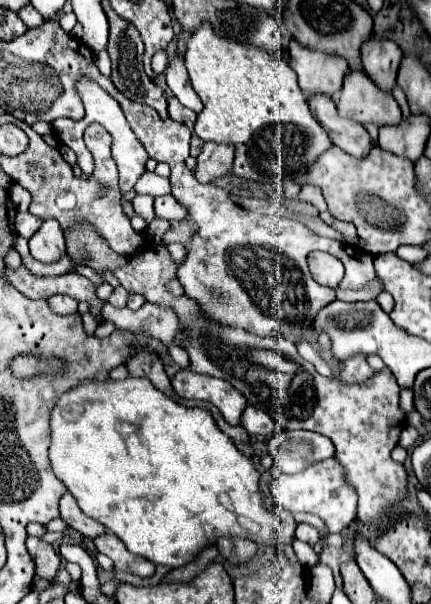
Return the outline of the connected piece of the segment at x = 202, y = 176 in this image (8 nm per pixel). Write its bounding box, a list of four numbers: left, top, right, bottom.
[193,143,235,183]

